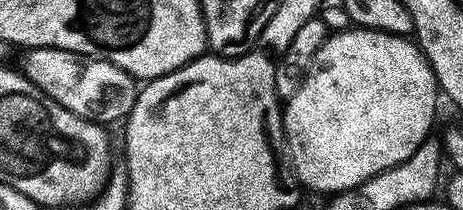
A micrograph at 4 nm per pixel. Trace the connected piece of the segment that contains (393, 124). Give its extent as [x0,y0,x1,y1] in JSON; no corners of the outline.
[282,26,440,194]

